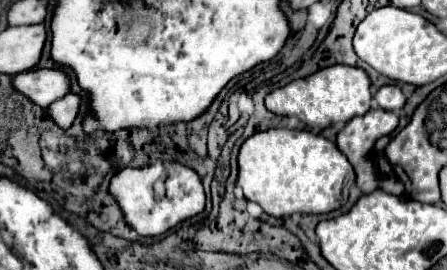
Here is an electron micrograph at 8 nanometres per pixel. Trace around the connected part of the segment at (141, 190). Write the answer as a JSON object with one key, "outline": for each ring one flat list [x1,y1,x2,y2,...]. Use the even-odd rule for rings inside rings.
{"outline":[[178,162,168,164,168,168,170,168,170,174,168,174,166,190,162,196,154,192,154,182,162,176,164,164,152,164,144,168,124,168,110,180,110,194,118,200,126,222,134,230,138,230,142,236,158,236,170,230,172,226,176,226,178,222,192,218,204,210,206,196,204,196,204,188,198,172]]}

